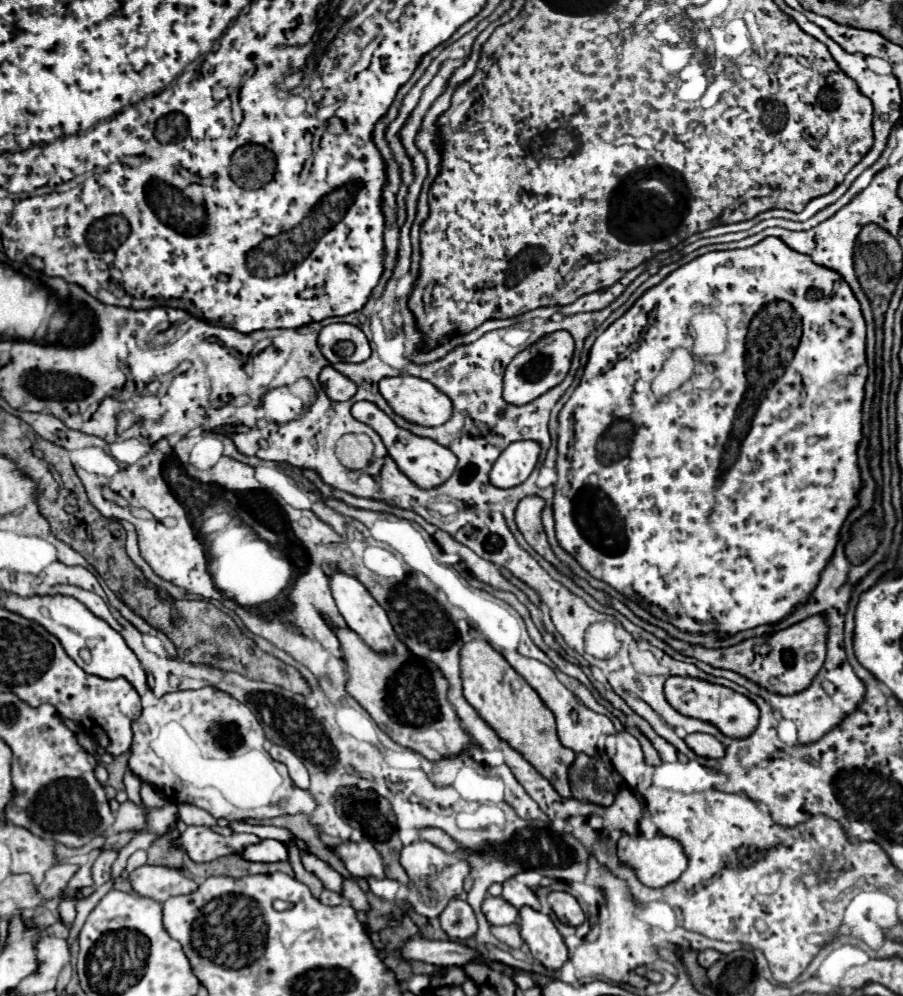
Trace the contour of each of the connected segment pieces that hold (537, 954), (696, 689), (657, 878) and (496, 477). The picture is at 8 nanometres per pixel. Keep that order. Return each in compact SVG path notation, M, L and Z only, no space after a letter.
M522 908L520 930L522 940L528 944L536 962L540 962L550 972L562 968L562 964L568 960L568 948L550 916L532 908Z
M670 676L664 684L664 696L668 700L668 704L678 710L684 716L690 718L698 718L704 720L712 726L716 726L724 736L742 740L748 738L756 726L758 726L758 706L754 702L750 702L746 696L732 692L730 688L718 686L718 684L708 684L696 678L682 678L682 676Z
M624 834L618 840L618 860L622 866L628 866L636 872L638 880L644 886L650 888L664 888L666 884L680 878L680 874L686 870L686 856L680 848L680 844L666 836L654 836L652 840L646 840L644 836L628 836Z
M532 440L512 442L490 470L490 484L496 488L514 488L522 484L538 462L540 446Z

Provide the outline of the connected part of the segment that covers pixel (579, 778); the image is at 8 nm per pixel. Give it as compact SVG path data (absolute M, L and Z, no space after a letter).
M578 754L570 768L570 786L578 802L592 802L598 806L612 806L618 786L612 774L598 758Z

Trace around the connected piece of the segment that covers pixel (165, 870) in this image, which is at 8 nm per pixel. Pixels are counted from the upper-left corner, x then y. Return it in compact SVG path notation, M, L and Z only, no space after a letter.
M144 864L132 870L128 880L136 896L152 898L158 904L164 904L170 896L184 896L198 890L196 880L184 876L178 868L168 868L168 866Z

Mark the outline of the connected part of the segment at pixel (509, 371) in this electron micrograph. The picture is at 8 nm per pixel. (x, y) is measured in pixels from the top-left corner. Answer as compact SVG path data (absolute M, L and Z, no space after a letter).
M552 332L526 350L522 350L506 368L504 372L504 400L514 406L522 406L534 402L538 396L548 392L550 388L558 386L570 370L570 360L574 352L574 340L568 332Z

